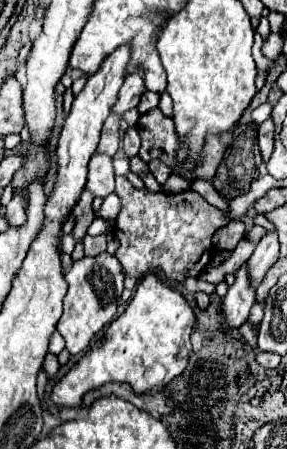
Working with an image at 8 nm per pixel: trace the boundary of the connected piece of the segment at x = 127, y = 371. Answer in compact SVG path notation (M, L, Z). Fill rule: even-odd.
M148 274L138 284L136 294L124 314L110 322L102 340L98 340L80 358L80 362L54 384L50 394L52 402L58 408L82 406L84 394L108 382L126 382L136 394L144 394L154 386L164 388L170 380L182 374L188 364L192 354L190 334L196 324L194 318L192 308L178 290L166 286L154 274ZM148 378L152 378L152 382Z

